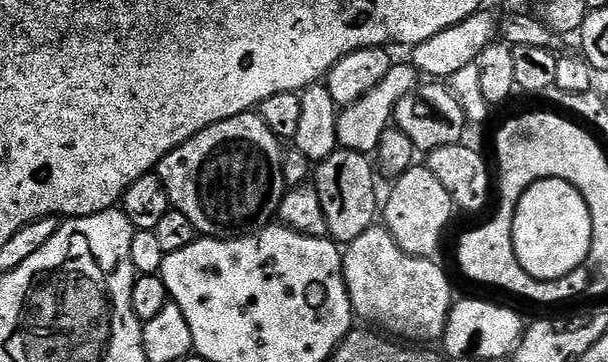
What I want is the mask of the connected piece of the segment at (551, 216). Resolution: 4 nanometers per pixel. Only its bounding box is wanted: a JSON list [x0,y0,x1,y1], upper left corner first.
[513,180,591,280]

